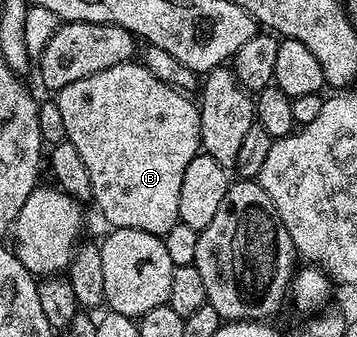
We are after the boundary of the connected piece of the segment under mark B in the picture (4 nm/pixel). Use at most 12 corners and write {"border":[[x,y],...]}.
{"border":[[140,62],[59,89],[112,228],[163,238],[201,151],[191,95]]}

